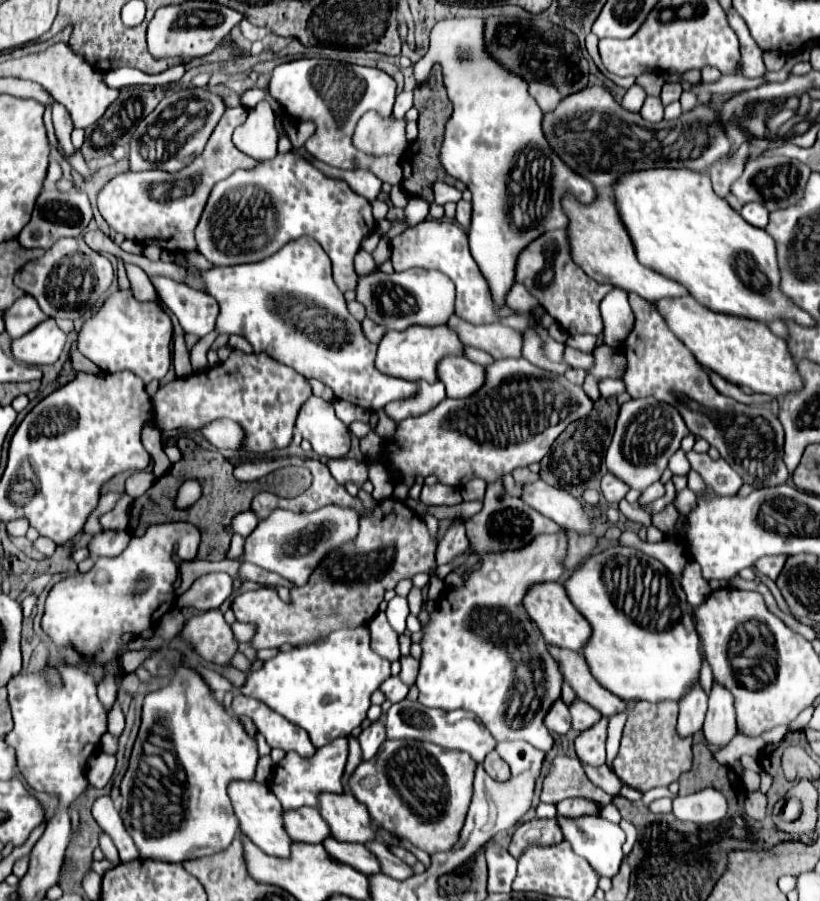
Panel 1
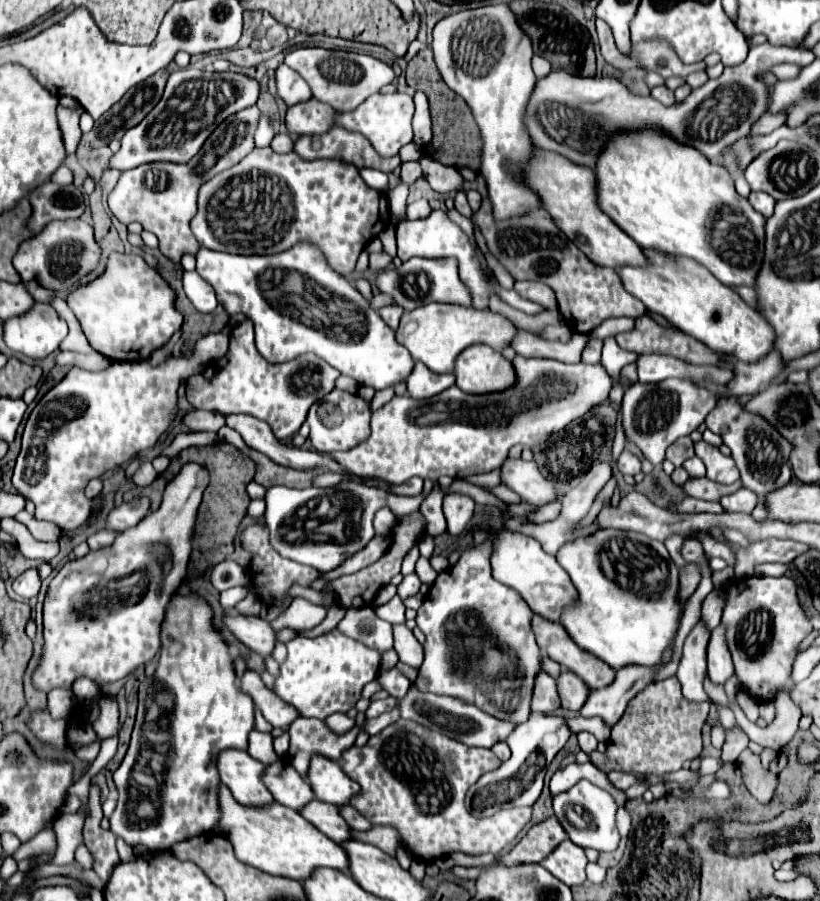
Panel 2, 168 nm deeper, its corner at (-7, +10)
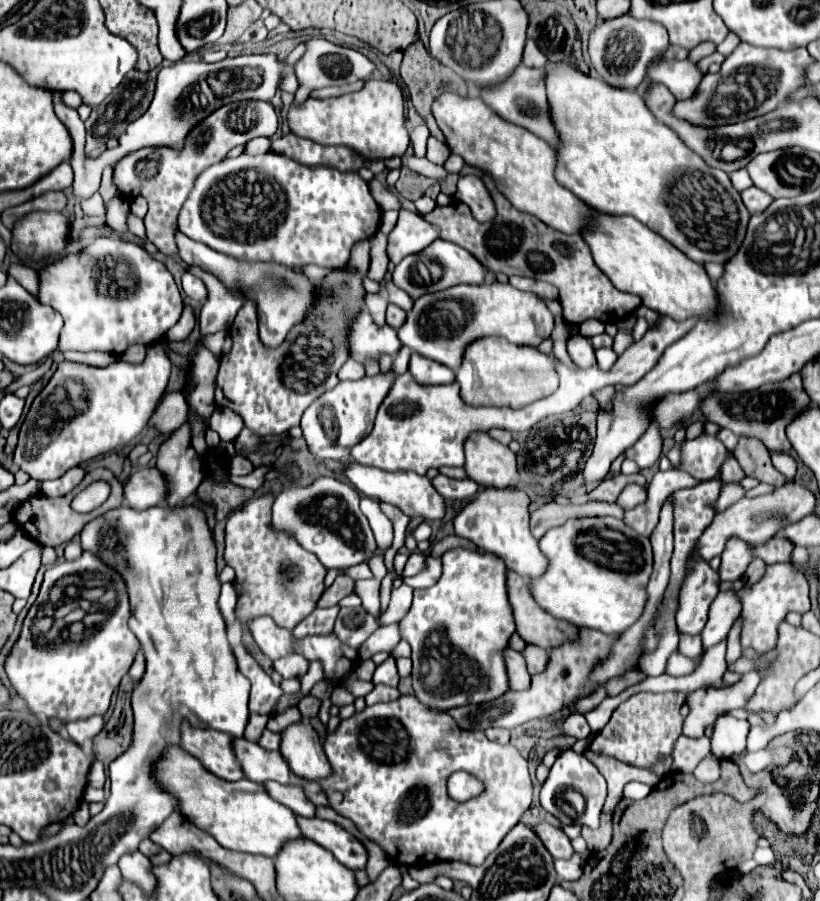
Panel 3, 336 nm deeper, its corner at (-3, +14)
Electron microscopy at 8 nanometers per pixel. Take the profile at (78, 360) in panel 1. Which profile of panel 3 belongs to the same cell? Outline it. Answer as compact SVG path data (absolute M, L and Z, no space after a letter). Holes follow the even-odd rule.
M10 264L8 274L10 274L18 284L22 284L30 294L38 296L38 274L36 274L34 268L30 268L30 266L26 266L26 264Z

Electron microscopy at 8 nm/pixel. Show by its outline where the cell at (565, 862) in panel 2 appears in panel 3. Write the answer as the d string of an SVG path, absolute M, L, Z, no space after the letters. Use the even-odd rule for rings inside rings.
M574 854L568 860L556 860L556 874L558 880L578 880L582 876L582 860L578 858L578 854Z

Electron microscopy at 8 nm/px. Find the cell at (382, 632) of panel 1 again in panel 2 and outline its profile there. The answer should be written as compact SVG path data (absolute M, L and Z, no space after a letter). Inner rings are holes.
M358 608L358 612L346 612L340 620L338 630L354 640L362 640L370 648L378 648L380 652L394 648L392 624L380 620L372 608Z

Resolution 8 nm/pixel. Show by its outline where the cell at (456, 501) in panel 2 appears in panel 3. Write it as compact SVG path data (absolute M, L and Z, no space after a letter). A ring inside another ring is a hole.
M438 474L434 480L432 480L432 486L436 488L438 494L442 494L444 498L450 498L450 500L466 500L466 498L472 498L480 486L474 484L474 480L454 480L454 478L448 478L448 476L442 476Z

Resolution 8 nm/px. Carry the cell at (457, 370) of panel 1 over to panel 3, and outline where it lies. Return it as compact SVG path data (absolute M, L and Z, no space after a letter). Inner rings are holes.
M490 336L472 342L466 352L460 370L456 372L462 400L482 406L508 406L524 408L536 400L542 400L558 390L558 370L554 354L544 354L534 346L518 346L506 338Z

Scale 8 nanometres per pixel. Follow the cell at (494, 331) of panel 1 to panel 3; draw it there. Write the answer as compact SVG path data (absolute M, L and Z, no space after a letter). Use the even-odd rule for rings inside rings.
M572 336L568 340L568 352L572 356L572 360L580 366L580 368L590 368L596 364L596 356L594 356L594 348L592 344L582 338L582 336Z

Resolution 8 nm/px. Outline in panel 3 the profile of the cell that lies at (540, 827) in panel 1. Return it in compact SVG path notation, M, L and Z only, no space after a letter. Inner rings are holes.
M538 824L534 826L534 830L538 830L538 836L540 840L546 844L548 852L554 856L554 858L570 858L574 854L572 850L572 844L570 844L570 838L564 834L562 828L556 828L552 824Z

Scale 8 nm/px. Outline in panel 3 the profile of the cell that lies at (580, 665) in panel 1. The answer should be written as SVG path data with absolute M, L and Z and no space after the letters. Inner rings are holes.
M506 570L506 588L516 622L516 632L524 642L532 642L542 646L544 650L550 650L552 646L564 644L566 638L572 640L576 636L578 630L570 622L558 620L546 610L538 608L538 604L534 604L528 584L520 574Z

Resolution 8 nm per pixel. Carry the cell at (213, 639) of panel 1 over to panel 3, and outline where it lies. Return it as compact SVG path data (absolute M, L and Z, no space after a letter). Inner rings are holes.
M260 616L252 622L248 622L248 628L250 628L256 644L260 646L260 650L270 660L278 660L278 658L284 658L284 656L294 652L292 632L286 628L280 628L268 616Z

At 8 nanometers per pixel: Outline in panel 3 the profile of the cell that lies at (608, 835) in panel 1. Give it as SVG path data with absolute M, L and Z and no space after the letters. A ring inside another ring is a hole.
M564 748L558 752L558 758L554 762L554 766L550 768L550 774L540 790L540 802L542 802L542 808L548 810L550 814L554 814L556 818L562 820L562 824L570 824L570 816L566 816L558 806L556 806L556 794L560 790L564 790L566 786L574 786L586 800L586 810L582 816L578 816L578 822L580 824L588 824L590 828L598 828L598 818L600 818L600 812L602 812L602 806L604 806L604 798L606 798L606 780L604 776L598 772L598 768L582 754L574 752L572 748Z

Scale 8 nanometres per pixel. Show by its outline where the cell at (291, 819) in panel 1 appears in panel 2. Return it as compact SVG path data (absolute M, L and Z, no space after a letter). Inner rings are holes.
M280 760L266 766L266 786L278 804L296 812L314 800L310 784L302 780L302 776L298 776L290 764L284 764Z

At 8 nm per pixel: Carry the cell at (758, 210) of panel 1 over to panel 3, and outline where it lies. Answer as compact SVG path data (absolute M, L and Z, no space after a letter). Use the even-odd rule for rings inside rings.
M756 186L746 188L746 190L742 192L742 202L744 202L744 206L748 208L750 214L760 214L760 212L764 212L764 210L770 206L772 200L774 200L774 198L770 198L766 192L760 192L760 188L756 188Z

